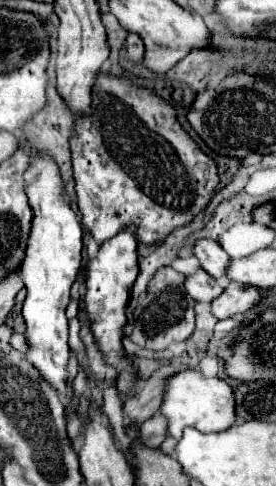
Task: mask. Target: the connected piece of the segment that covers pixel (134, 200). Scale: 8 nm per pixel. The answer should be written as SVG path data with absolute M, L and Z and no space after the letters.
M97 75L97 83L93 89L93 115L85 117L85 119L77 119L75 125L75 141L71 141L71 155L73 155L73 177L75 177L75 193L79 197L79 211L83 217L83 223L87 225L87 229L93 233L97 243L103 243L105 239L111 239L115 235L115 231L121 231L125 225L135 223L137 225L137 239L151 245L157 241L163 241L175 227L183 227L189 221L193 221L209 203L219 177L217 177L217 167L213 163L213 159L209 159L197 145L195 141L183 131L183 127L179 125L177 117L175 117L175 109L165 103L161 97L151 95L145 89L139 89L135 85L131 85L125 79L117 79L111 75Z

